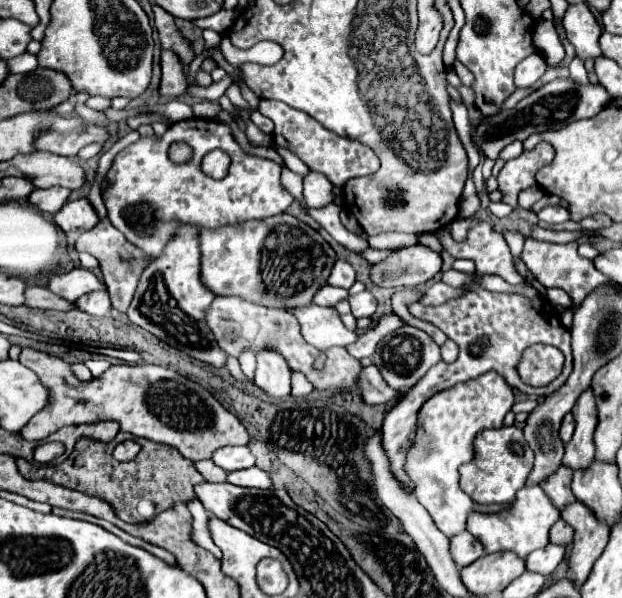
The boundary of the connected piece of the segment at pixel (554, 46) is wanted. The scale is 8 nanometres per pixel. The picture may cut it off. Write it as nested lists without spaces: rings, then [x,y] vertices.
[[[550,20],[534,26],[532,39],[535,47],[546,57],[545,61],[549,67],[555,67],[564,60],[565,49]]]

